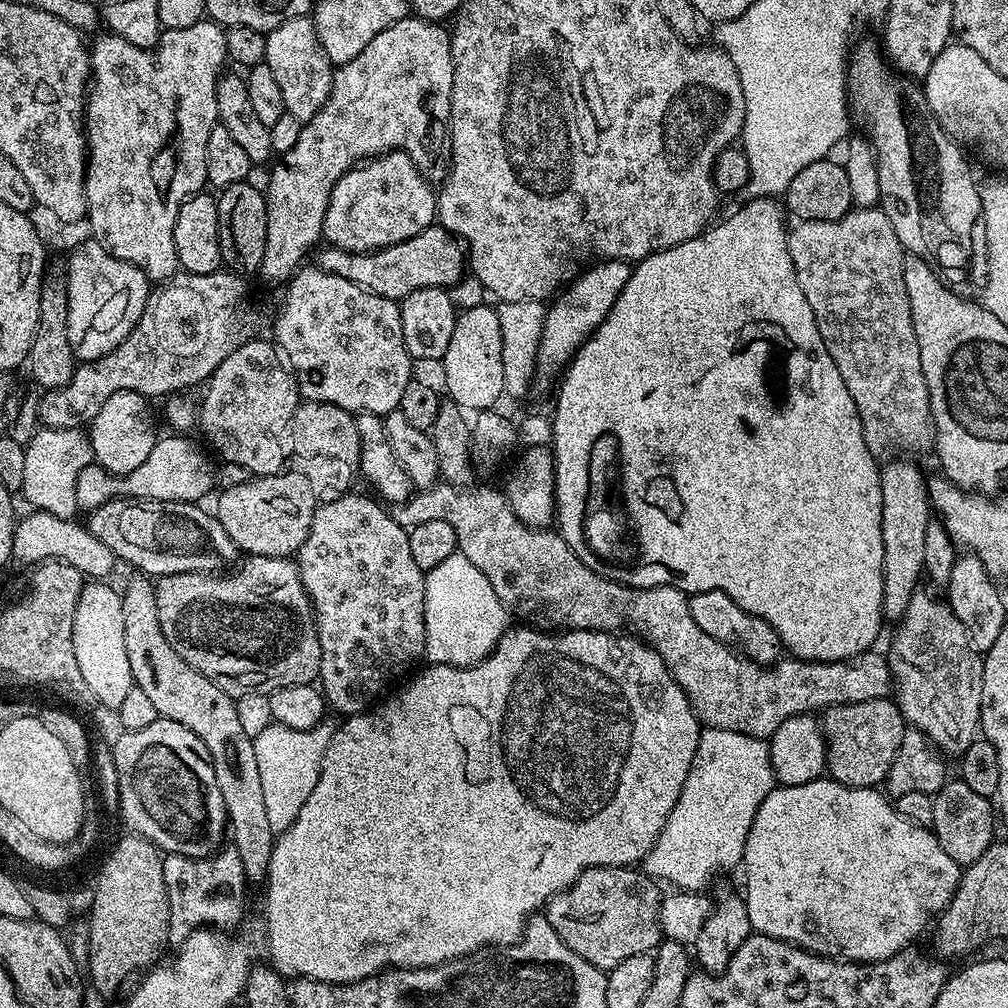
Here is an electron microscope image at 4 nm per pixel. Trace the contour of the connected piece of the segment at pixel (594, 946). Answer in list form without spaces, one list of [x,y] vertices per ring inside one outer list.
[[[636,866],[627,868],[591,868],[586,870],[566,890],[557,892],[546,905],[546,915],[550,926],[558,930],[558,938],[578,954],[586,958],[595,968],[610,970],[634,954],[649,954],[661,943],[660,902],[661,885],[647,872]]]

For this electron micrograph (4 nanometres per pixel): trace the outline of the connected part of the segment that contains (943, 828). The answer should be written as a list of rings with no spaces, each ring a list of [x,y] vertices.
[[[958,778],[945,782],[932,797],[932,801],[934,822],[931,830],[938,838],[942,850],[946,850],[946,854],[950,854],[950,858],[954,858],[958,865],[967,866],[978,862],[978,858],[982,858],[982,854],[986,854],[986,850],[994,842],[995,836],[992,835],[996,832],[998,816],[994,811],[993,801],[970,790],[970,786],[966,786],[966,782]]]

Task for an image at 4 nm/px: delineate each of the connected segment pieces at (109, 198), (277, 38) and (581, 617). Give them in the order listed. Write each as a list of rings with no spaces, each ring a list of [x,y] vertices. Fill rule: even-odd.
[[[205,18],[194,22],[194,26],[182,26],[181,28],[164,28],[160,34],[160,41],[158,41],[152,48],[143,48],[142,46],[134,46],[134,42],[126,42],[126,38],[121,36],[114,36],[111,34],[103,34],[96,41],[91,41],[90,44],[90,59],[92,61],[92,74],[90,83],[88,85],[88,95],[84,106],[84,126],[86,129],[86,139],[88,142],[88,168],[84,172],[84,193],[86,194],[86,206],[88,207],[88,215],[86,217],[86,225],[90,231],[91,239],[98,241],[103,248],[110,254],[114,254],[114,258],[122,258],[122,262],[130,262],[134,266],[138,266],[138,270],[142,270],[148,275],[149,281],[163,282],[171,280],[176,275],[180,268],[178,262],[178,250],[174,246],[174,222],[178,222],[178,210],[182,210],[182,202],[189,200],[191,196],[196,196],[202,191],[205,191],[208,184],[208,175],[206,174],[206,138],[210,138],[210,130],[214,130],[214,126],[218,123],[218,94],[216,93],[216,81],[220,79],[222,73],[226,68],[226,61],[228,60],[228,51],[226,50],[226,38],[224,37],[225,29],[217,24],[211,18]]]
[[[311,15],[290,18],[282,22],[282,26],[266,33],[264,63],[270,66],[270,71],[282,90],[284,111],[294,114],[294,118],[301,122],[314,118],[314,114],[322,110],[326,98],[330,98],[334,65],[318,42]]]
[[[437,482],[430,488],[413,491],[408,501],[395,505],[391,513],[403,528],[409,530],[414,526],[422,526],[422,522],[450,522],[450,526],[454,526],[457,549],[466,558],[470,558],[470,562],[474,562],[474,566],[478,566],[482,574],[486,574],[486,582],[494,586],[494,594],[498,594],[498,598],[513,617],[521,616],[525,625],[535,626],[540,630],[627,630],[635,634],[657,652],[662,662],[666,662],[668,673],[675,678],[678,686],[682,686],[697,720],[704,728],[734,730],[738,734],[767,741],[774,734],[774,730],[778,730],[778,726],[786,722],[786,718],[816,714],[839,704],[883,700],[893,691],[892,671],[888,668],[887,659],[881,653],[879,656],[876,650],[863,652],[854,662],[814,662],[781,658],[775,664],[765,666],[747,660],[733,648],[727,648],[725,644],[718,642],[718,638],[710,638],[710,634],[706,634],[706,630],[702,630],[702,626],[694,622],[694,614],[690,614],[688,605],[689,597],[685,592],[669,584],[655,584],[652,588],[631,588],[619,584],[611,575],[603,576],[590,570],[590,566],[586,566],[586,562],[582,562],[582,558],[578,558],[578,554],[574,554],[571,546],[560,537],[559,531],[526,528],[514,514],[514,510],[510,510],[503,491],[496,489],[495,492],[492,488],[479,486],[461,490],[447,482]]]

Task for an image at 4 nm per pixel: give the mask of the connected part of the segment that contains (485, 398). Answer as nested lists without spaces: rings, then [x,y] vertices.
[[[487,303],[461,311],[454,322],[454,334],[450,334],[450,346],[442,361],[444,384],[448,387],[447,399],[465,410],[488,410],[499,396],[505,395],[502,378],[502,346],[496,321],[496,308]]]

